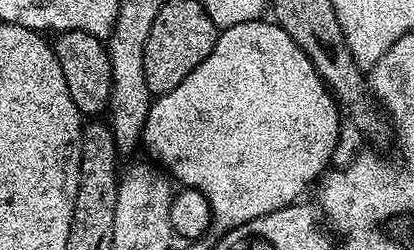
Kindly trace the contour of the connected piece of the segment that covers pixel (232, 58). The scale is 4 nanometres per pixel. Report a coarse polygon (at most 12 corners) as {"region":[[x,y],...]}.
{"region":[[275,20],[219,30],[142,141],[225,234],[333,164],[342,113]]}

